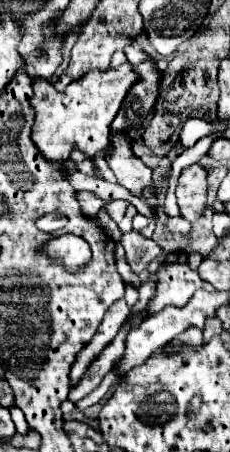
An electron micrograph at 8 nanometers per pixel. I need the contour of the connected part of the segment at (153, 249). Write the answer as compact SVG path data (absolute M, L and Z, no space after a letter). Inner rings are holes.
M137 231L123 233L121 245L127 253L127 263L133 273L141 273L149 265L149 261L155 259L155 255L167 255L153 239L145 239Z

